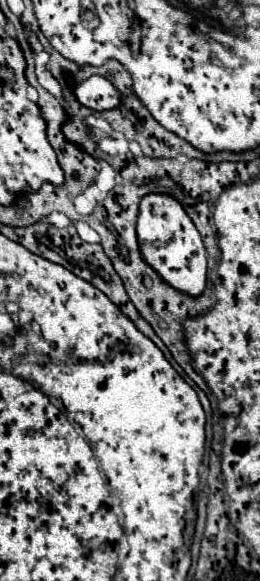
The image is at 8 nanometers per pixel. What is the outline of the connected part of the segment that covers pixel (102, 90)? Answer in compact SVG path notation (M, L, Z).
M66 75L66 85L72 89L74 97L92 111L110 111L122 101L118 89L108 79L102 79L98 75L92 75L90 79L80 83L76 83L72 75Z

